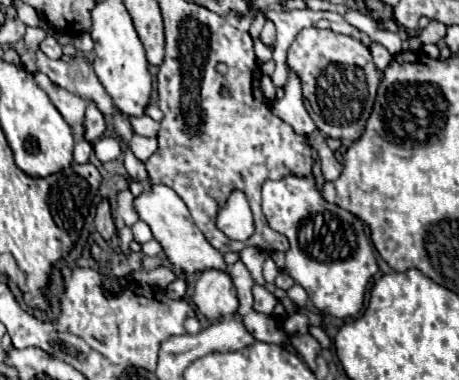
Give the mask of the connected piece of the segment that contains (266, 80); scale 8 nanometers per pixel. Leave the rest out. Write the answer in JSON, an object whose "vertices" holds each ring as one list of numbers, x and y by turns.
{"vertices":[[263,74,260,78,260,86,264,98,268,99,267,101,273,101,275,99,276,88,270,76]]}

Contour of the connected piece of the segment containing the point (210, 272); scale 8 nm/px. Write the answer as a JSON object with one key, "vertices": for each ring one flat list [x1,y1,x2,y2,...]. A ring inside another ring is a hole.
{"vertices":[[207,268,197,274,193,302,201,314,211,322,225,316,233,316,239,308,237,290,233,288,231,276,225,270]]}

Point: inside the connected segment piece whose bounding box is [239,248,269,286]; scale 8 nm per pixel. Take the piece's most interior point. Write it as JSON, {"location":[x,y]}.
{"location":[253,258]}

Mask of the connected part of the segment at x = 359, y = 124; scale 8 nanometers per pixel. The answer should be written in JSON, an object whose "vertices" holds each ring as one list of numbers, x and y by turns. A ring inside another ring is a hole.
{"vertices":[[303,28,289,46,287,70,299,76,305,108,325,136,341,138,345,142,353,142,361,136,363,126,373,110,381,80,367,46,333,30]]}

